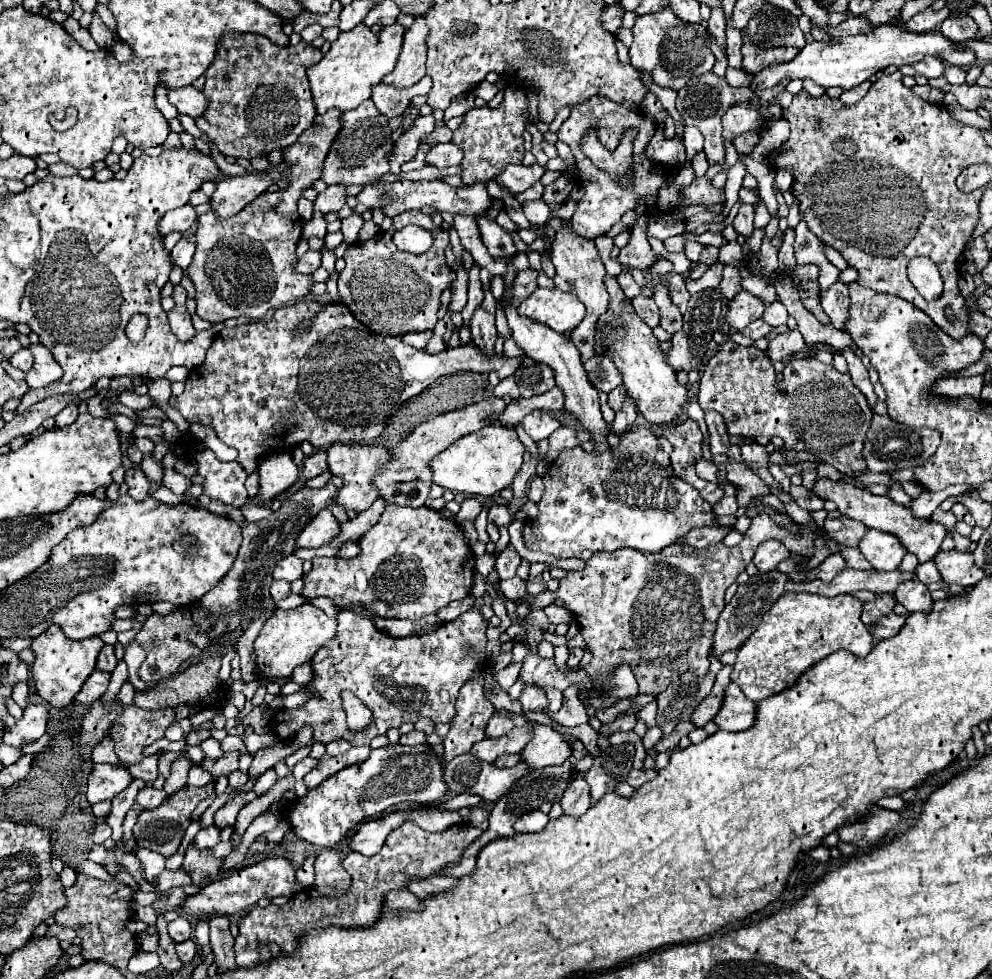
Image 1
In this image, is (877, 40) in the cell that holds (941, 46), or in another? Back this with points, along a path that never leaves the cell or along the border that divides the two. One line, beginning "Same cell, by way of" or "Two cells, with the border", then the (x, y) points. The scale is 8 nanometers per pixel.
Same cell, by way of (908, 45)

